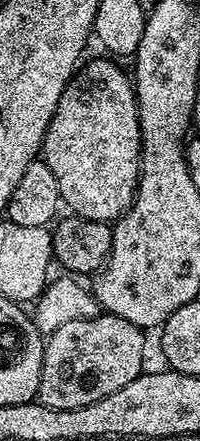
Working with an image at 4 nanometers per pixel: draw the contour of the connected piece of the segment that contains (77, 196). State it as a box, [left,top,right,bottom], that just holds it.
[41,58,139,224]

